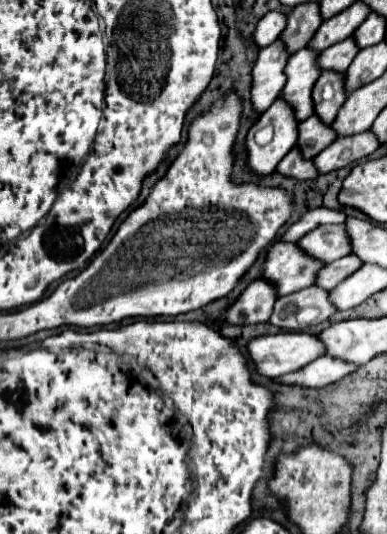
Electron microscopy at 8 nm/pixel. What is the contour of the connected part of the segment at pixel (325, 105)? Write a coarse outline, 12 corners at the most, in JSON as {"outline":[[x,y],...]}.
{"outline":[[325,70],[313,88],[319,118],[333,122],[345,104],[345,74]]}

